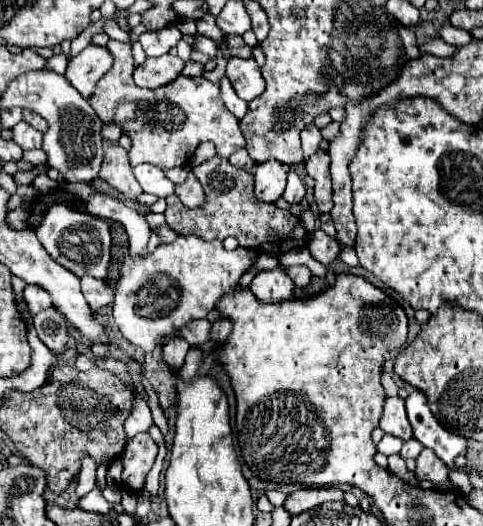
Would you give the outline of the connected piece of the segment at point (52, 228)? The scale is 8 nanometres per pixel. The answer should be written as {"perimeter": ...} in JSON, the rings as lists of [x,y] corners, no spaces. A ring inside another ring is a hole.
{"perimeter":[[[52,205],[42,225],[36,229],[36,235],[50,253],[50,257],[68,271],[72,271],[76,277],[90,275],[96,279],[106,279],[110,265],[110,225],[106,221],[94,219],[92,215],[74,211],[66,205]],[[64,239],[66,239],[66,253],[60,253]]]}

